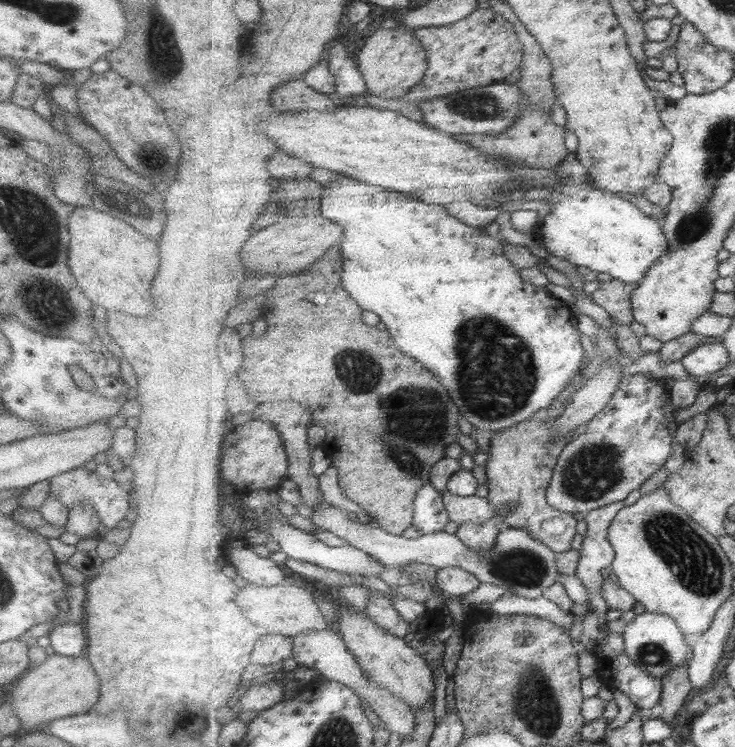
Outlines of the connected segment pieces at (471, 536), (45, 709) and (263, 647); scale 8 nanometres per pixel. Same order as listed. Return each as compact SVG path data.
M496 512L489 522L469 522L461 524L455 532L475 552L489 550L495 546L501 532L501 523L505 521L505 514Z
M54 652L39 666L28 669L25 676L15 680L9 689L11 714L19 720L21 731L37 731L55 718L87 712L99 698L100 682L85 658Z
M267 634L259 638L259 644L255 646L253 662L259 664L277 664L283 660L293 658L294 638L280 635Z

